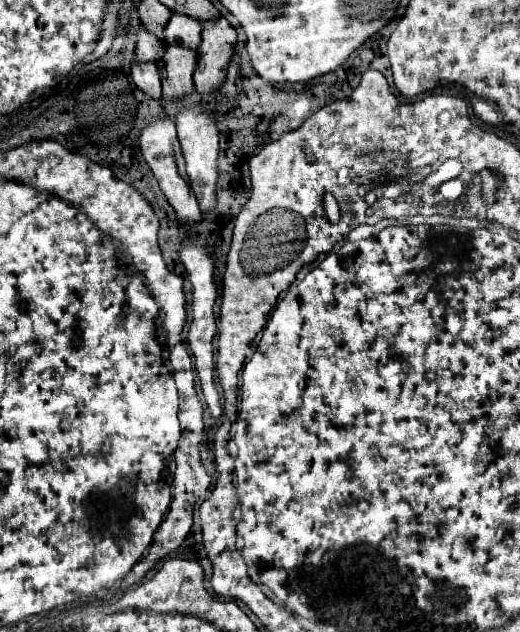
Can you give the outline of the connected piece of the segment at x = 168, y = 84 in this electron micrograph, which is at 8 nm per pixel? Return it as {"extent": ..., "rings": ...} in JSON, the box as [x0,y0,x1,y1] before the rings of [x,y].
{"extent":[160,45,196,99],"rings":[[[166,45],[164,57],[160,59],[162,93],[166,99],[182,97],[194,89],[192,69],[196,67],[196,51],[186,45]]]}

